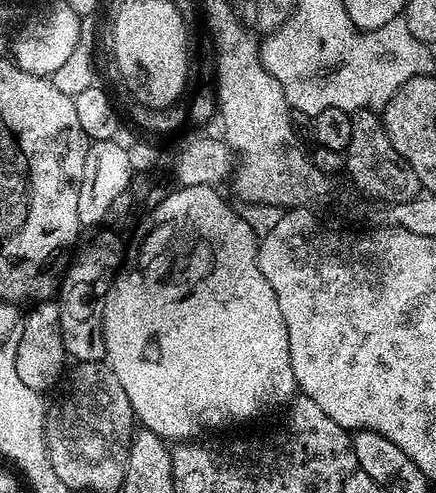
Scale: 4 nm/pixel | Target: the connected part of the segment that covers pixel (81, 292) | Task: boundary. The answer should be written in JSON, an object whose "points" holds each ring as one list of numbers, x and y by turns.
{"points":[[101,229,84,247,75,251,76,259,64,274,64,282,58,286,60,308,60,331,64,353,73,363,103,362,106,344,104,343,104,298,110,292,112,281,124,261,125,247,120,247,120,238,110,231]]}

